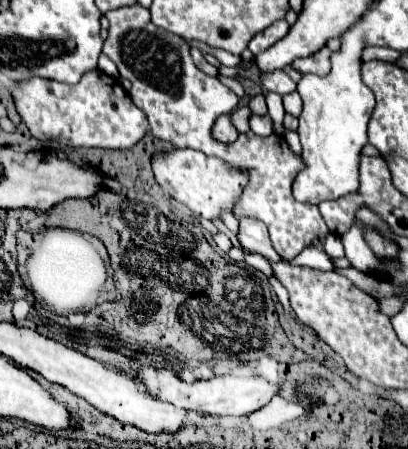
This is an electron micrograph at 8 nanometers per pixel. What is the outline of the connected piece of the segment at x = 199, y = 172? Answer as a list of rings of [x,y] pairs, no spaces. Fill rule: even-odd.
[[[174,149],[170,153],[156,153],[152,159],[152,169],[158,185],[176,201],[184,203],[196,215],[214,221],[222,219],[222,213],[234,213],[234,203],[248,183],[248,171],[236,169],[222,163],[216,157],[208,157],[194,149]]]

